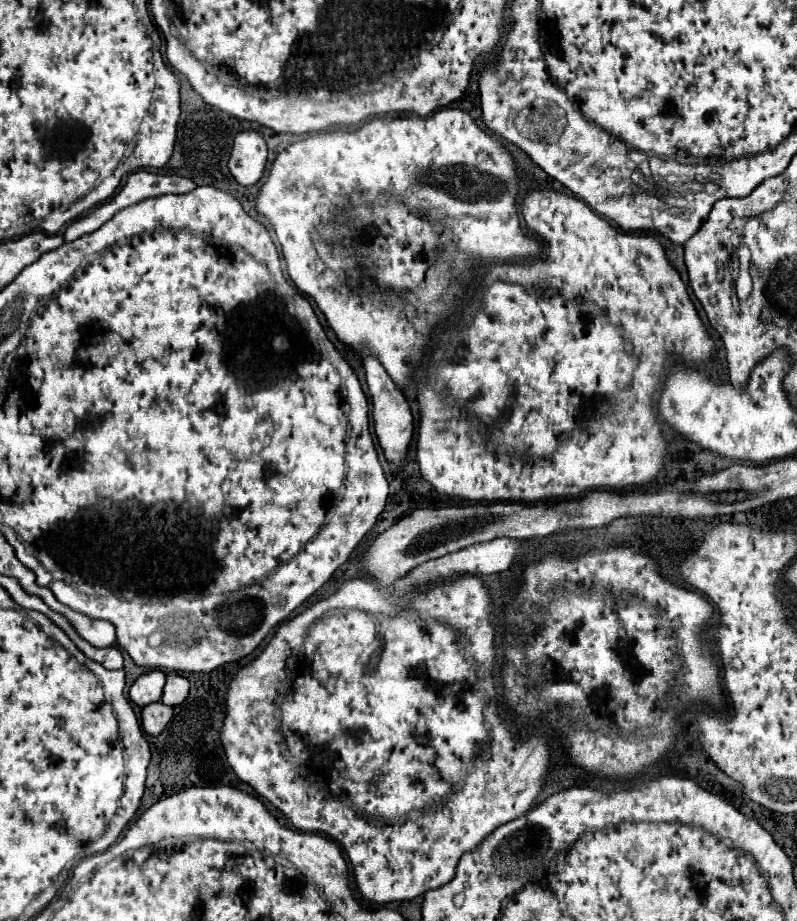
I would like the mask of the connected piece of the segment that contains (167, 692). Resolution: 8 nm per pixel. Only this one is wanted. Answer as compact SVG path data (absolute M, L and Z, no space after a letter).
M176 672L168 674L162 702L168 706L178 706L186 700L186 696L188 696L188 680Z

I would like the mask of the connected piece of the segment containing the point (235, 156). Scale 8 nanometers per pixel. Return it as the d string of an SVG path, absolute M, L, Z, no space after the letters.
M242 130L234 138L228 168L242 186L252 186L262 178L266 166L266 142L256 130Z

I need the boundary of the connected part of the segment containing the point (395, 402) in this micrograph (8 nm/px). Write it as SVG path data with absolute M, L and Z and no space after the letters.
M368 356L364 358L364 366L366 366L366 378L368 378L368 388L372 394L372 418L374 418L374 430L378 436L378 444L384 452L384 458L396 466L402 466L406 456L408 456L408 446L412 442L412 434L414 434L414 422L412 422L412 412L410 406L404 398L404 394L398 390L398 386L392 382L392 378L386 374L386 370L382 368L382 364Z

